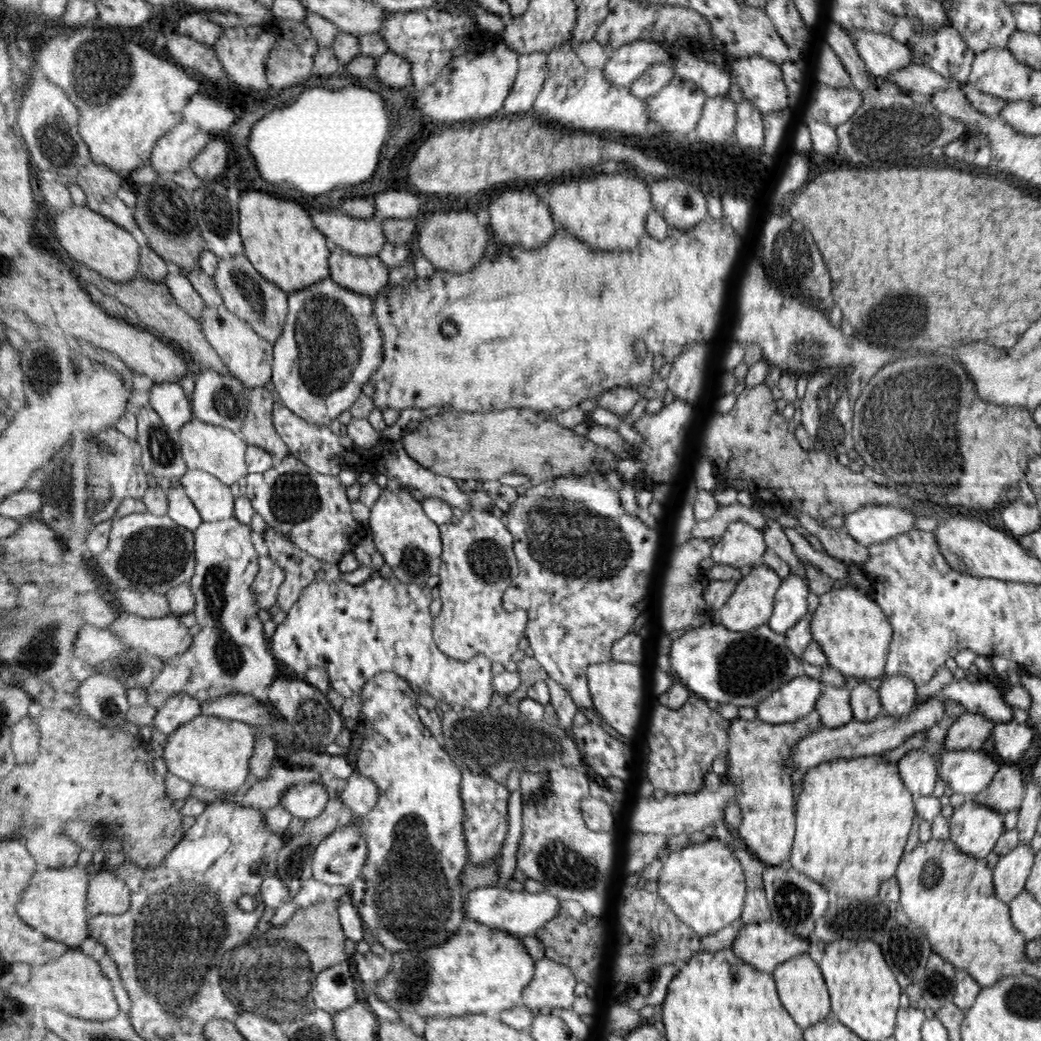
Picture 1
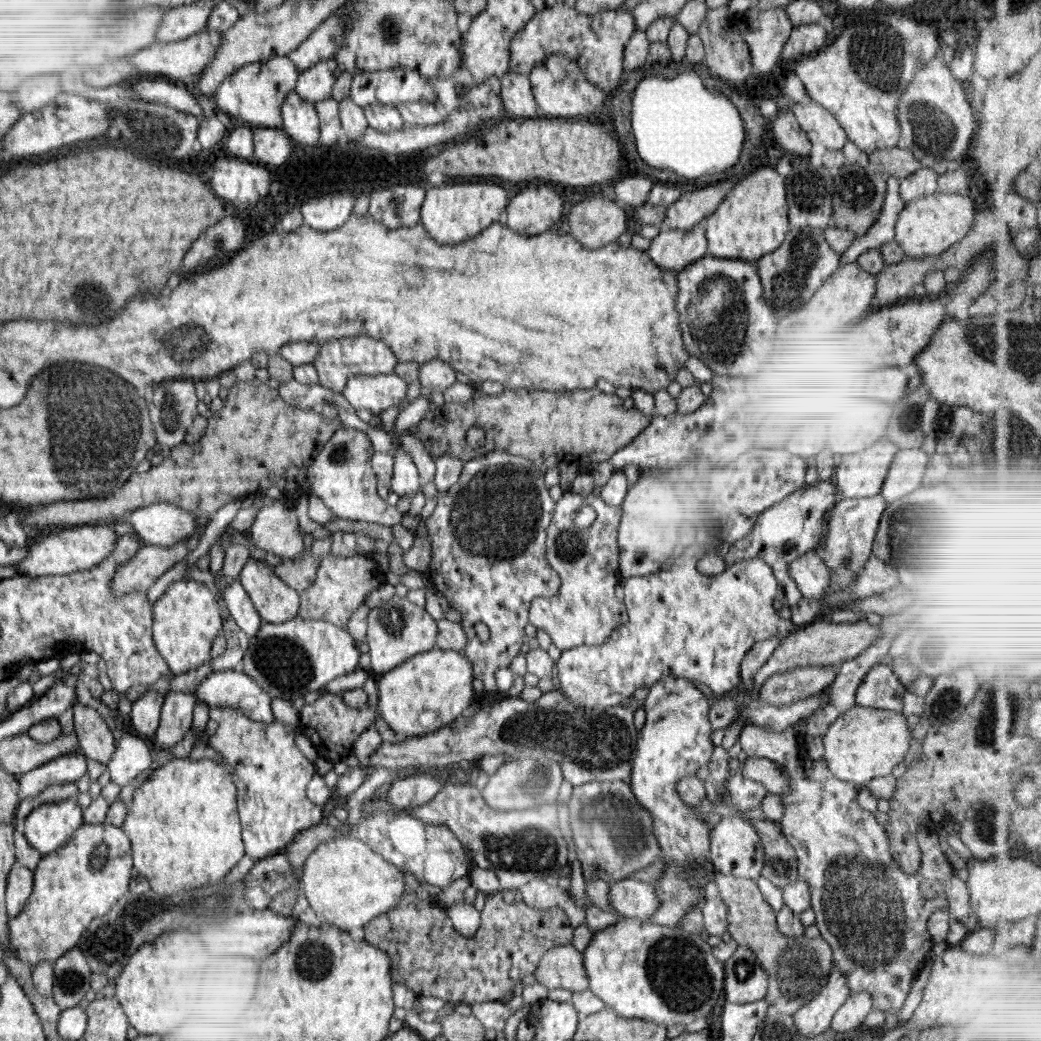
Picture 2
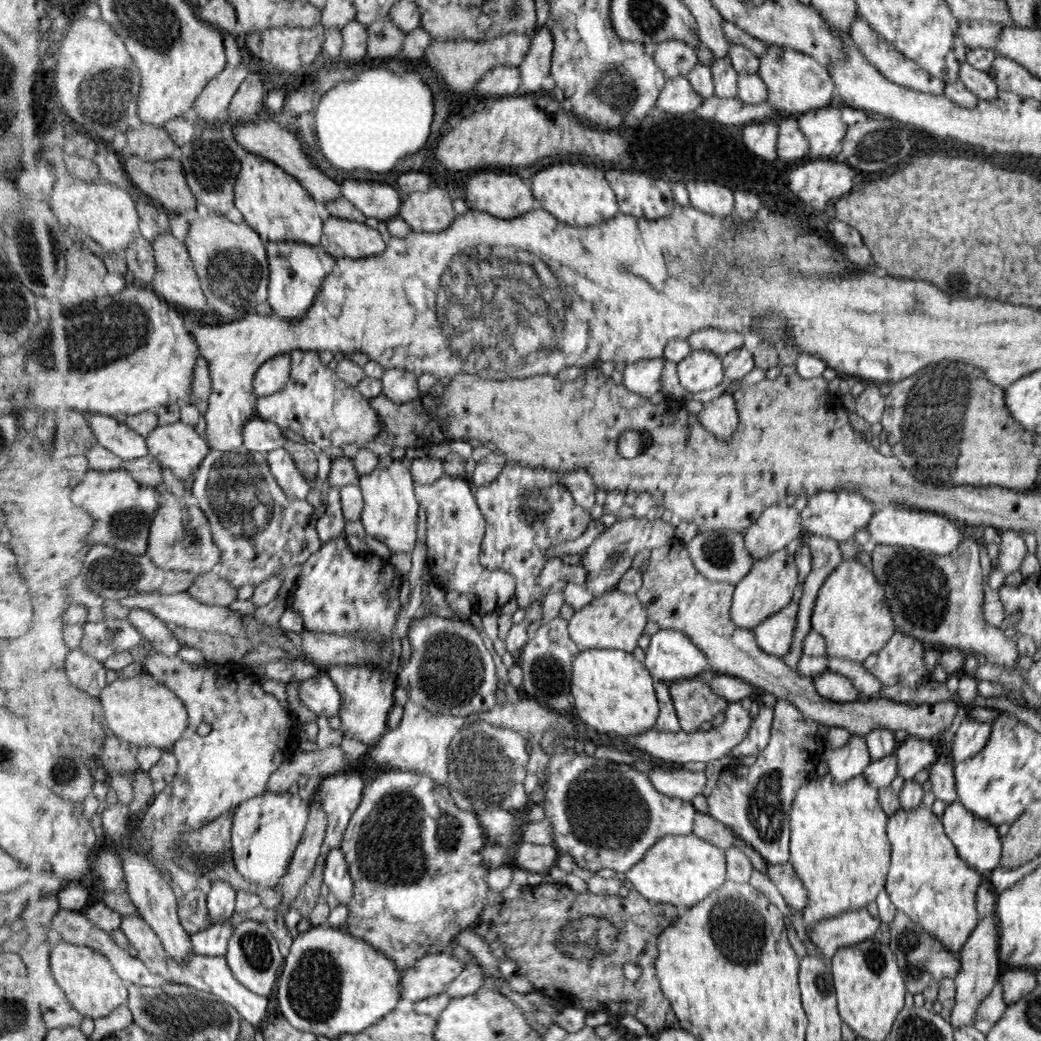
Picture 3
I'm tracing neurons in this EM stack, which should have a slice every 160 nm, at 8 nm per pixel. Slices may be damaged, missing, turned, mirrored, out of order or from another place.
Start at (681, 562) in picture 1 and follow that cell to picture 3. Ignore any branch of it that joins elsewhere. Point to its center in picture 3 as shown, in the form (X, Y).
(676, 598)

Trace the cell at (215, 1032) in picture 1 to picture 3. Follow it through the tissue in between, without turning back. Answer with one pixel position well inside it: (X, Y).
(148, 947)

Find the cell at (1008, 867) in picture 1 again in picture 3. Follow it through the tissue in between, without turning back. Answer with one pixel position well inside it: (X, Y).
(979, 966)

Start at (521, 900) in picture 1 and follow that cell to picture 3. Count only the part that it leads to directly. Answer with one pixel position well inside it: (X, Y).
(335, 871)

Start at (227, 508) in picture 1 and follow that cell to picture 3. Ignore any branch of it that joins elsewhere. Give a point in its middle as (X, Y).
(175, 445)

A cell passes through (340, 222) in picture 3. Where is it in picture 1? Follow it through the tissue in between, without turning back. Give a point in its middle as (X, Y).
(367, 276)

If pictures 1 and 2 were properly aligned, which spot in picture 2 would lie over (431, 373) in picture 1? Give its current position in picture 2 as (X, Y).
(609, 350)

